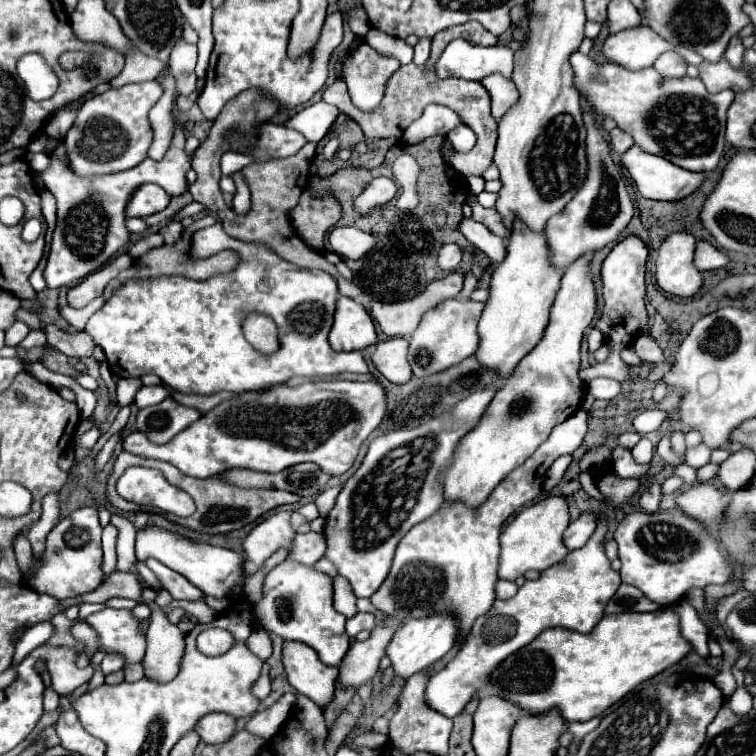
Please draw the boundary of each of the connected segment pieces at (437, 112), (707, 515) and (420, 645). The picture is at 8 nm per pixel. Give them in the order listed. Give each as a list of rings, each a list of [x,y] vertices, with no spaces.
[[[430,104],[424,108],[422,116],[408,126],[402,140],[406,144],[418,144],[428,136],[448,136],[448,132],[460,124],[462,120],[458,118],[458,114],[454,114],[454,110],[450,110],[448,106]]]
[[[698,484],[698,486],[686,490],[684,494],[680,494],[676,498],[676,502],[682,508],[682,512],[686,512],[688,516],[700,518],[714,532],[718,530],[718,522],[722,518],[722,510],[726,508],[726,502],[722,500],[722,492],[716,486]]]
[[[432,612],[424,618],[412,618],[402,628],[398,628],[386,650],[386,656],[390,658],[396,676],[410,678],[412,674],[440,660],[454,646],[456,638],[458,638],[458,618],[454,618],[454,614]]]

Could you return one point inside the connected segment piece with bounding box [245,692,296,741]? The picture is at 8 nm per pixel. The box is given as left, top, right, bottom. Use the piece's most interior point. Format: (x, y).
(267, 723)

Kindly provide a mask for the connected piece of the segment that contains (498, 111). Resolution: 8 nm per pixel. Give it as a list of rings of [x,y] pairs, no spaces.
[[[492,74],[482,80],[492,98],[492,118],[498,122],[512,106],[518,102],[518,90],[512,80],[502,78],[500,74]]]

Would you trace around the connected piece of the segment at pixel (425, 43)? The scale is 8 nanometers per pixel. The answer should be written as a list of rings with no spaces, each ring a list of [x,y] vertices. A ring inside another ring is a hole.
[[[420,38],[418,44],[414,46],[414,62],[422,66],[428,60],[428,54],[430,54],[430,38]]]

